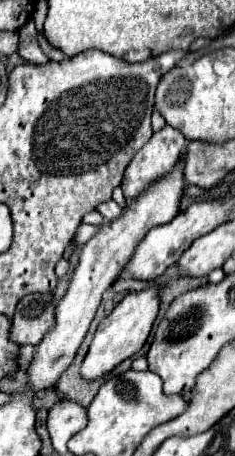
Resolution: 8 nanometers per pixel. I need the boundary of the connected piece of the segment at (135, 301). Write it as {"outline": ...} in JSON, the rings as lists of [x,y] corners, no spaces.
{"outline":[[[150,285],[150,287],[142,289],[140,293],[128,293],[114,307],[114,311],[98,325],[90,351],[82,363],[82,377],[94,381],[94,379],[110,373],[118,363],[132,357],[136,351],[140,351],[158,317],[158,309],[160,309],[160,287],[158,285]]]}

